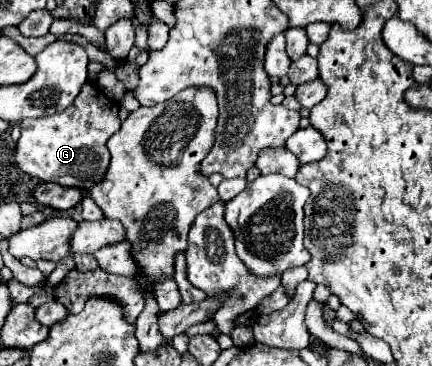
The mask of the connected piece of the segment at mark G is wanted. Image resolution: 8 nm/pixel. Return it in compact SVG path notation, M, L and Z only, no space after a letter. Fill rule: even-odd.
M86 82L66 112L20 122L22 136L16 146L18 168L42 182L74 186L82 192L90 192L90 188L98 184L108 170L110 152L106 142L114 132L120 130L122 122L118 118L118 110L118 102L106 98L98 86Z

